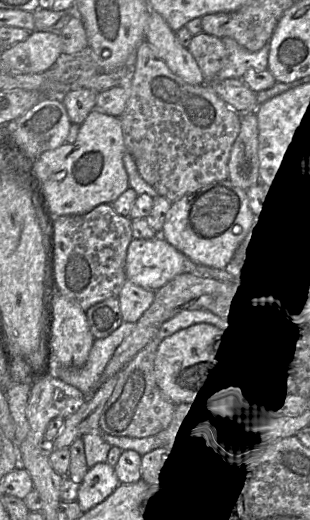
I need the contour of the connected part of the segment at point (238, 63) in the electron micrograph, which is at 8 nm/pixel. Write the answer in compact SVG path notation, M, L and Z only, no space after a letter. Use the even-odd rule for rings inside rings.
M223 37L222 40L228 51L228 59L216 79L240 78L248 69L268 69L269 41L259 51L251 52L230 37Z

